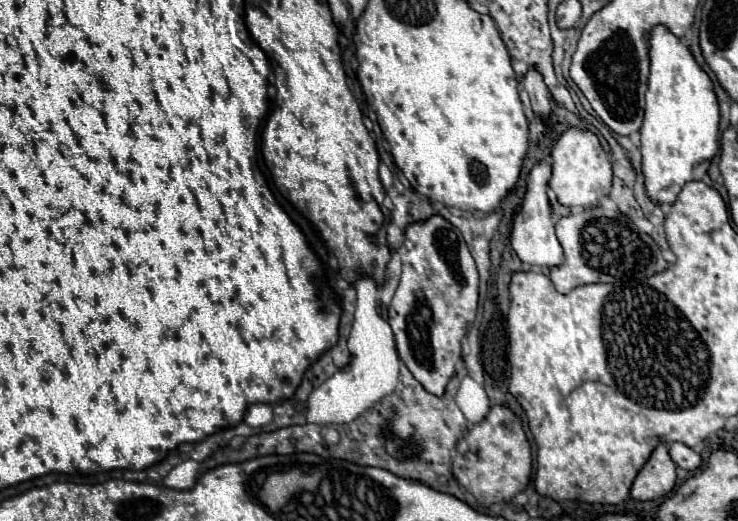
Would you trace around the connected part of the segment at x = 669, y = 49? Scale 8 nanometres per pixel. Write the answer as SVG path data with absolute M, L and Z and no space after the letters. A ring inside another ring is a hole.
M664 27L652 31L650 79L646 91L644 125L640 129L642 175L646 195L652 203L674 203L684 183L698 177L718 151L720 109L710 77L698 67L690 49L668 35Z

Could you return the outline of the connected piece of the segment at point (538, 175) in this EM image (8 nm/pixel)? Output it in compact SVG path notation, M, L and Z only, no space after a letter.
M550 161L548 163L540 163L532 169L530 177L528 177L528 191L526 191L526 199L522 203L520 213L514 217L514 227L512 227L512 237L510 237L510 245L516 251L516 255L520 257L520 261L528 263L528 265L536 265L536 267L544 267L544 269L552 269L552 267L560 267L564 257L562 257L562 247L554 235L554 221L552 221L552 209L548 203L548 175L552 173Z

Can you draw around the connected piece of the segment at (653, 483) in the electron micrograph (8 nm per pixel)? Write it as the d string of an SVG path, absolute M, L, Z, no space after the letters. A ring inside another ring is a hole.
M660 443L646 465L636 475L630 497L634 501L654 501L668 495L676 485L676 465L668 455L668 447Z

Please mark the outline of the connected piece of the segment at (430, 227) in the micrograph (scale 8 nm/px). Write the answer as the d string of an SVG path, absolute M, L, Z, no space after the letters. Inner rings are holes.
M438 215L430 217L424 223L412 223L404 235L406 239L398 249L398 255L402 259L402 275L388 307L388 323L396 337L398 355L408 367L408 371L428 393L442 395L456 371L456 363L460 361L462 339L466 337L468 327L476 315L478 271L460 231Z

